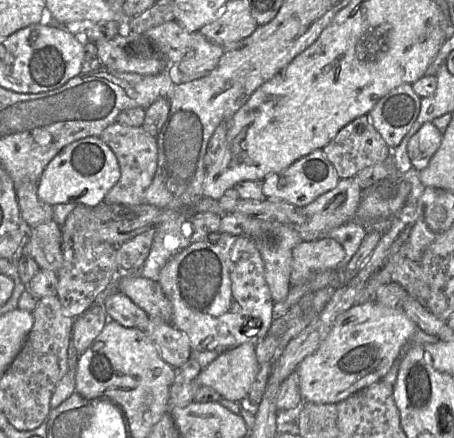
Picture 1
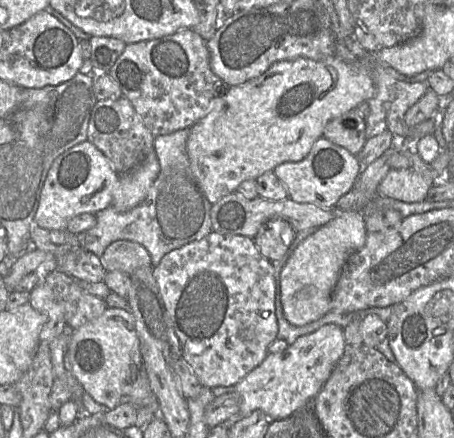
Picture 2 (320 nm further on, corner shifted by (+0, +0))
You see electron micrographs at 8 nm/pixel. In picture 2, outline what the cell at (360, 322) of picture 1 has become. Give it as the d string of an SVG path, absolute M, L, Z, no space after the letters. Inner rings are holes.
M327 324L298 337L282 352L268 353L259 366L234 386L241 397L239 413L246 417L254 410L261 410L270 420L282 420L310 406L343 355L344 349L343 328Z

